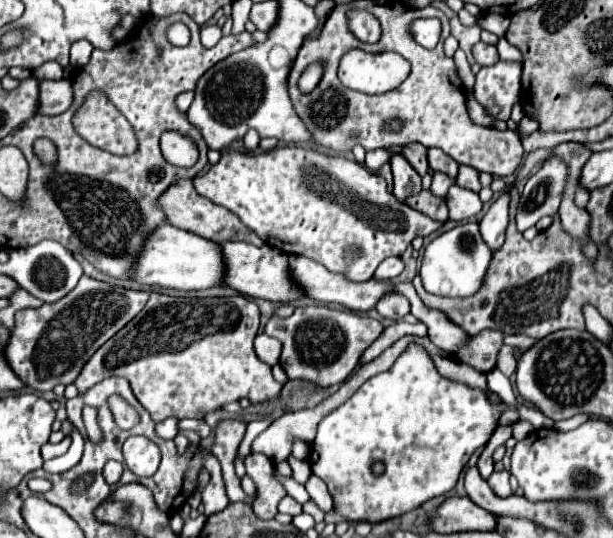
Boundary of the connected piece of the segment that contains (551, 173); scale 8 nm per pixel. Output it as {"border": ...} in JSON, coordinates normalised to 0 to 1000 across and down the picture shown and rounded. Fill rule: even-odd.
{"border":[[[910,288],[887,299],[881,318],[868,325],[852,355],[852,374],[842,396],[842,418],[848,429],[874,418],[881,403],[904,400],[914,385],[920,348],[927,333],[927,307]]]}

